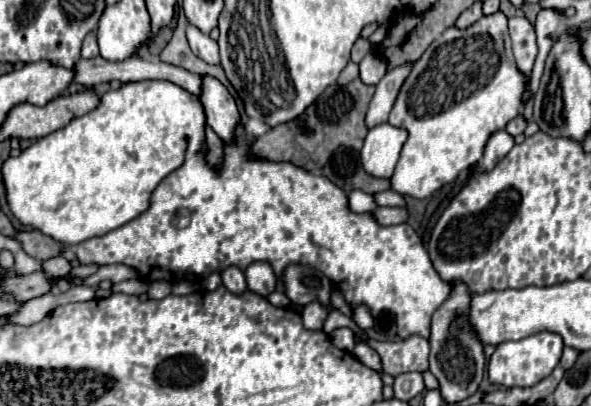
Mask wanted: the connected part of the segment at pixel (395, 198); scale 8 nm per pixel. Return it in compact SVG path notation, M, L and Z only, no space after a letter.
M387 190L374 195L377 206L405 207L405 200L399 193Z

